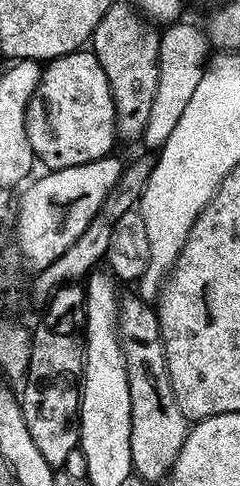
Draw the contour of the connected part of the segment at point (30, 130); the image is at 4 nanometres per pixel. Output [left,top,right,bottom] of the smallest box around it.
[25,50,115,170]

